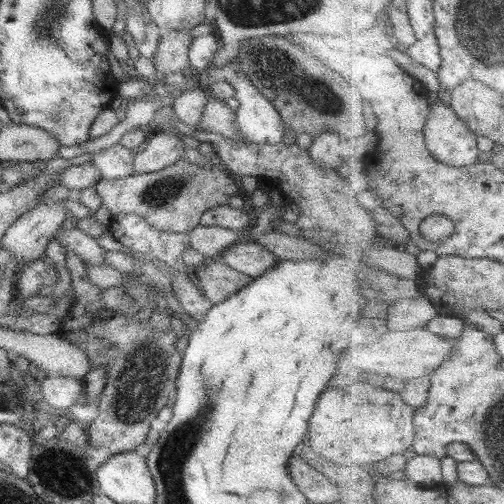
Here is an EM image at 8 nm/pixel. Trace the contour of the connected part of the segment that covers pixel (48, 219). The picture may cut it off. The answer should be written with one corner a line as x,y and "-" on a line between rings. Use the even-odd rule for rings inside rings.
69,198
51,204
39,204
27,214
20,216
1,238
2,248
16,258
18,267
45,257
46,248
54,234
66,220
66,202

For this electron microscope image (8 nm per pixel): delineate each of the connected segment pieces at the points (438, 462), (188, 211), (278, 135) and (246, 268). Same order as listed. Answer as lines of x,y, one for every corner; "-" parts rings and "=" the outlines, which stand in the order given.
417,455
408,460
404,468
406,478
410,478
424,487
434,488
446,483
442,460
435,456
=
214,157
213,162
206,166
190,164
188,160
182,158
159,172
135,174
116,179
101,179
95,188
100,195
101,205
105,206
113,217
120,214
136,214
142,219
148,220
153,228
178,233
189,233
202,222
203,216
210,208
228,205
231,196
242,194
231,174
226,172
=
237,59
232,60
230,64
224,64
222,68
212,68
208,72
201,72
200,82
204,84
212,84
218,81
226,81
234,87
236,100
239,100
240,106
236,112
236,128
240,132
242,139
249,143
260,145
276,145
283,142
283,136
286,132
286,124
280,113
274,108
274,105
268,100
246,76
246,72
242,70
242,64
=
255,240
232,245
217,259
222,260
224,264
228,264
230,268
234,268
238,272
250,275
252,279
264,274
278,261
282,261

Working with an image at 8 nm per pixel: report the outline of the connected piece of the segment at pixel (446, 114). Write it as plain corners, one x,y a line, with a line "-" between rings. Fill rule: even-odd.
440,99
431,103
427,145
439,162
457,168
474,165
481,151
479,137
468,127
467,121
458,116
452,105

